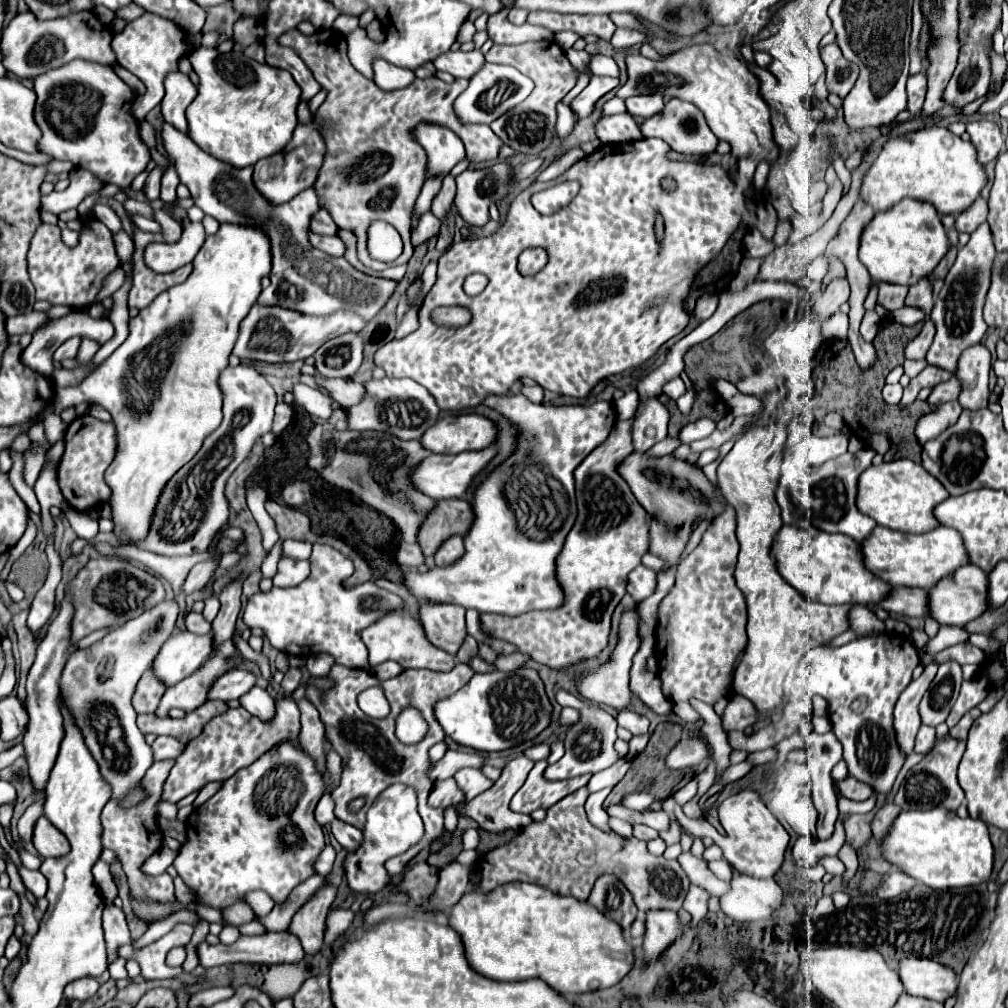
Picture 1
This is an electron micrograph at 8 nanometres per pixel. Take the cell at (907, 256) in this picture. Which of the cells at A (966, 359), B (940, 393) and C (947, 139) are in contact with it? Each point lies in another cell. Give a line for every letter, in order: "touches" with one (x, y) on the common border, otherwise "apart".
A: apart
B: apart
C: touches (911, 198)

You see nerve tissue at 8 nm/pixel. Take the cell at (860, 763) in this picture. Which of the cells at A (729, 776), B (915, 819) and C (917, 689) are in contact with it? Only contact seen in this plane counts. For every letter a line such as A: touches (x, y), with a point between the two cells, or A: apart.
A: apart
B: apart
C: touches (893, 720)

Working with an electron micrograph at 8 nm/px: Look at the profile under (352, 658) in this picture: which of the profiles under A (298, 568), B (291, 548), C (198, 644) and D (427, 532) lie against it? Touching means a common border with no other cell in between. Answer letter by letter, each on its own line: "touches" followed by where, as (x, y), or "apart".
A: touches (300, 582)
B: touches (310, 551)
C: apart
D: apart

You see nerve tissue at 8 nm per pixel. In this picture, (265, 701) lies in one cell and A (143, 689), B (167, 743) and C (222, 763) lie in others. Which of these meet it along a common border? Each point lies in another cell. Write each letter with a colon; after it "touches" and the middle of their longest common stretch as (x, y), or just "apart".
A: apart
B: apart
C: touches (257, 716)

